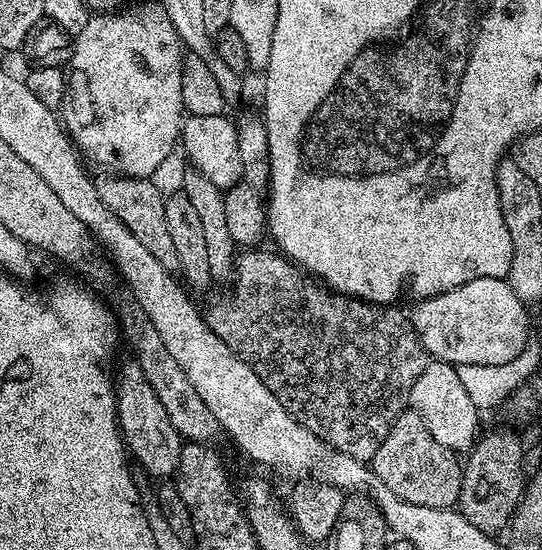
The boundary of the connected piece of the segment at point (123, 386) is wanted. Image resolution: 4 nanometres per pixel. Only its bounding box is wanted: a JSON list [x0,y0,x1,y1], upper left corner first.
[115,358,183,477]

